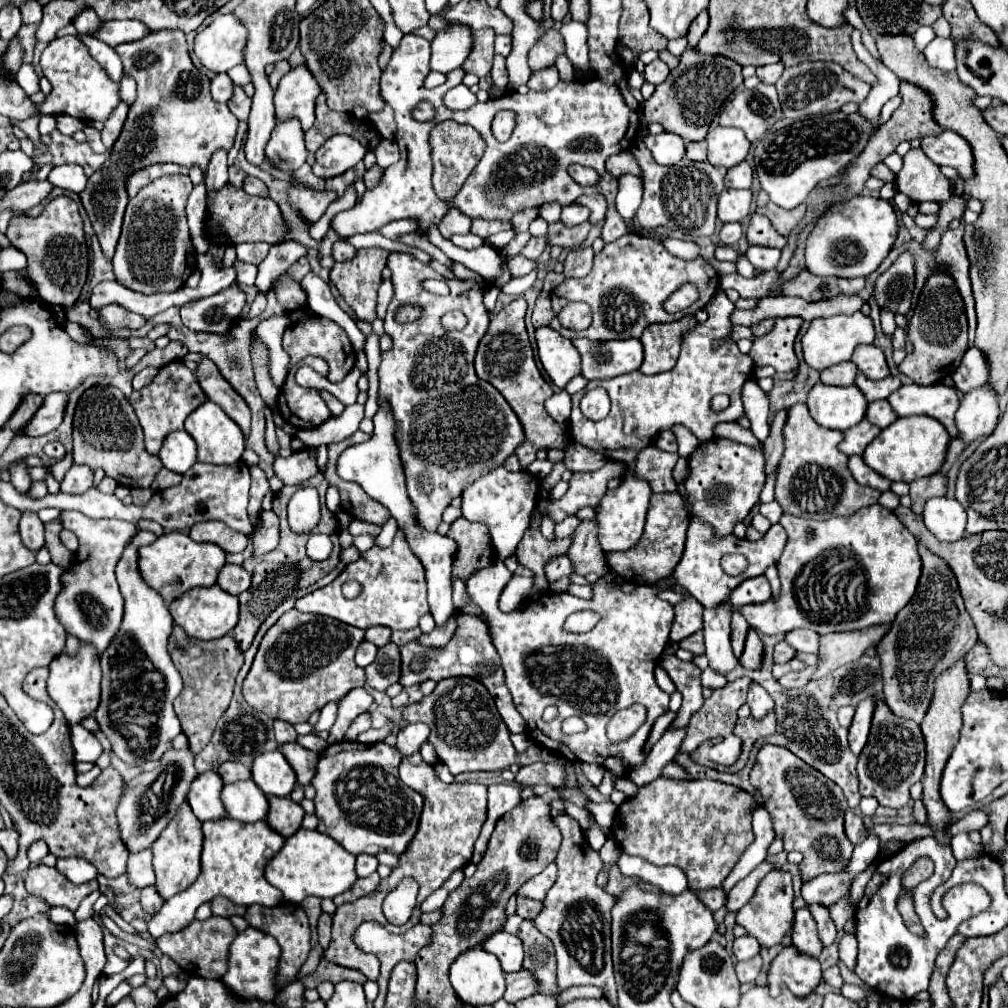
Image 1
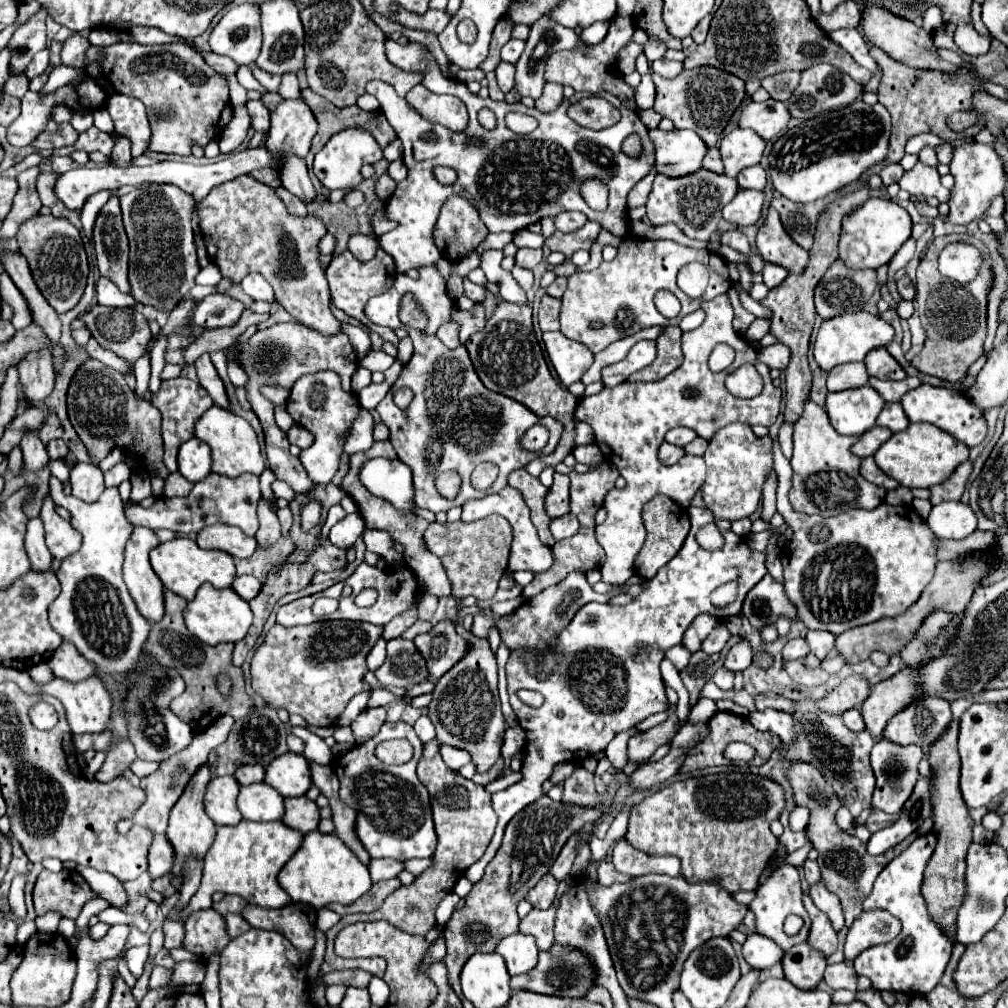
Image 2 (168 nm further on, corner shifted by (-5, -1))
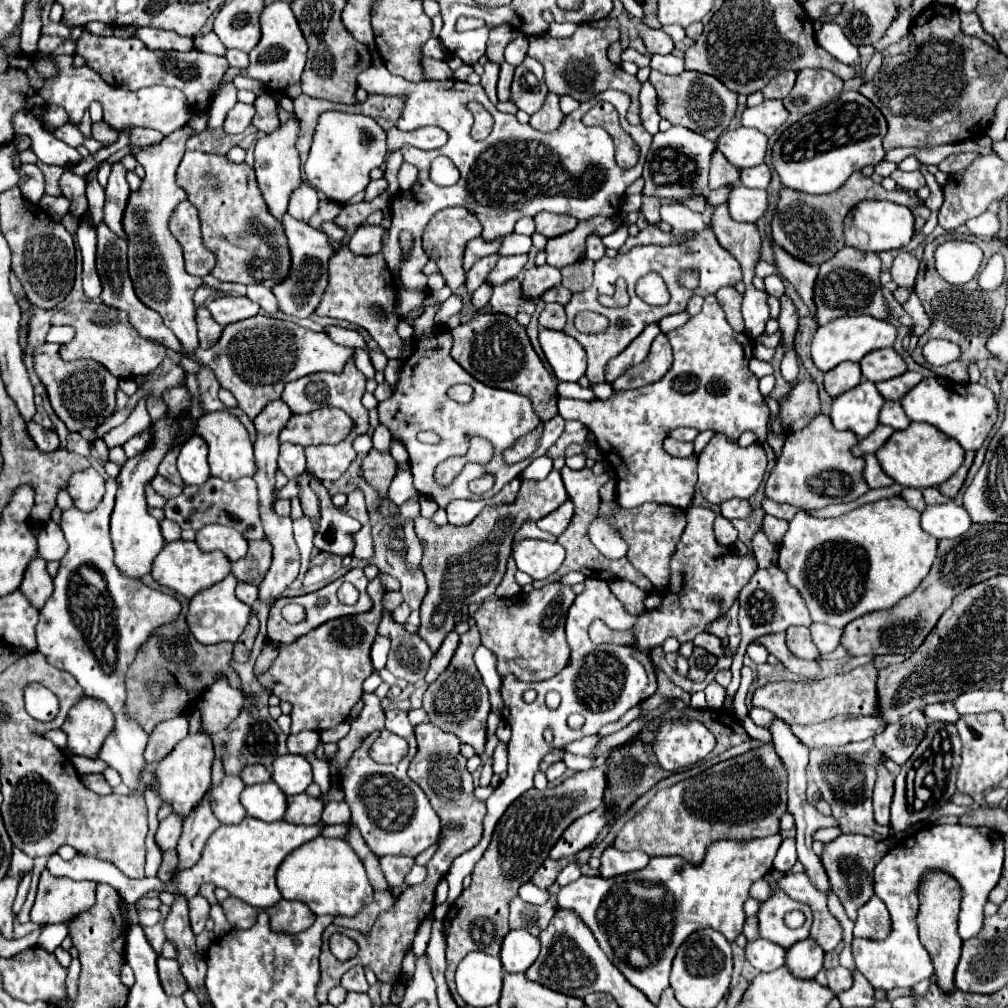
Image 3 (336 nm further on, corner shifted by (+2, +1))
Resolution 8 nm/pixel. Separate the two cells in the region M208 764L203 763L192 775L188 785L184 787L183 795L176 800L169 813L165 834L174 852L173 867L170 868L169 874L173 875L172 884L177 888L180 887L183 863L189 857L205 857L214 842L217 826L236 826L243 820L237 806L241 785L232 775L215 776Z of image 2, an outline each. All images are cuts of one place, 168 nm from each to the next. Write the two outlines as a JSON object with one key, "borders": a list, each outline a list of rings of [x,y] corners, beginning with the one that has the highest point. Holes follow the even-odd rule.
{"borders":[[[[208,762],[203,763],[203,766],[200,766],[199,770],[192,775],[190,781],[188,781],[188,785],[184,787],[183,795],[180,795],[180,798],[176,800],[176,804],[174,804],[169,813],[165,834],[174,852],[173,867],[170,868],[169,874],[173,875],[172,884],[177,888],[180,887],[183,863],[189,857],[197,859],[205,857],[217,833],[217,825],[207,815],[204,805],[207,786],[214,776],[214,772],[208,764]]],[[[232,775],[213,776],[205,792],[207,815],[217,826],[236,826],[243,817],[238,810],[237,797],[241,785]]]]}

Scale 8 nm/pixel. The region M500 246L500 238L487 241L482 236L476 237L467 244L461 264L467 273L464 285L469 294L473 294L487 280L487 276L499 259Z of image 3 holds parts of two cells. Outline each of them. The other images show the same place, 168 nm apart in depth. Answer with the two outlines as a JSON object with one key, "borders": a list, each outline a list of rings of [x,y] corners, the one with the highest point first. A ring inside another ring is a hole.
{"borders":[[[[479,236],[476,237],[476,239],[469,241],[469,244],[466,246],[464,256],[461,258],[461,264],[464,268],[464,271],[469,271],[471,266],[473,266],[478,259],[487,257],[487,255],[498,253],[500,246],[500,238],[487,241],[482,236]]],[[[499,252],[491,255],[487,255],[487,257],[483,257],[482,259],[478,259],[469,271],[466,271],[467,279],[464,283],[466,291],[469,294],[473,294],[477,288],[482,285],[483,282],[487,280],[487,276],[492,272],[493,267],[497,264],[499,259]]]]}

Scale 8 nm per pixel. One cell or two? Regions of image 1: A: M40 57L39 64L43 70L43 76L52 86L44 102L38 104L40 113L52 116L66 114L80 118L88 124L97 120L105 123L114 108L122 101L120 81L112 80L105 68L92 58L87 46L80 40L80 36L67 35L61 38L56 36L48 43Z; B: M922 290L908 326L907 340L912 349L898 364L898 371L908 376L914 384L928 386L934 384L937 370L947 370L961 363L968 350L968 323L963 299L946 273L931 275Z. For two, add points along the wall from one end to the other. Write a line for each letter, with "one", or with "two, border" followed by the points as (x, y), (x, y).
A: one
B: one

